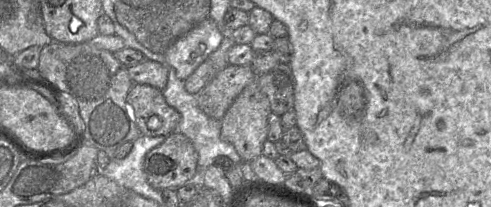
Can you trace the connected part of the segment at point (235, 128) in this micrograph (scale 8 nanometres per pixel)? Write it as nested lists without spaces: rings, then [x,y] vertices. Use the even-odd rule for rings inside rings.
[[[257,76],[234,100],[221,120],[221,139],[234,146],[242,161],[251,162],[262,154],[268,135],[268,119],[272,113],[268,97],[261,91]]]

